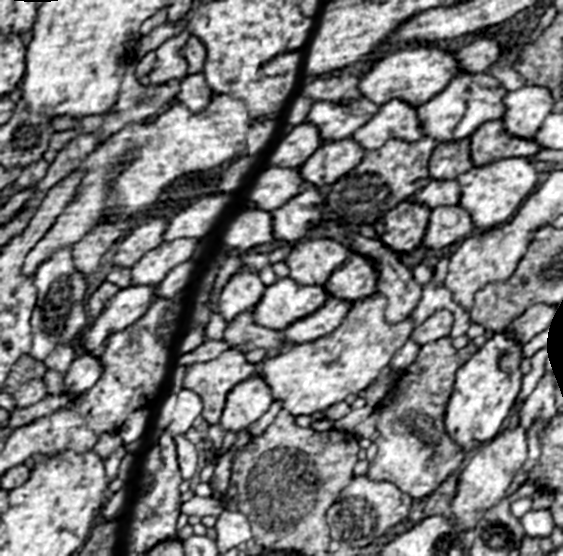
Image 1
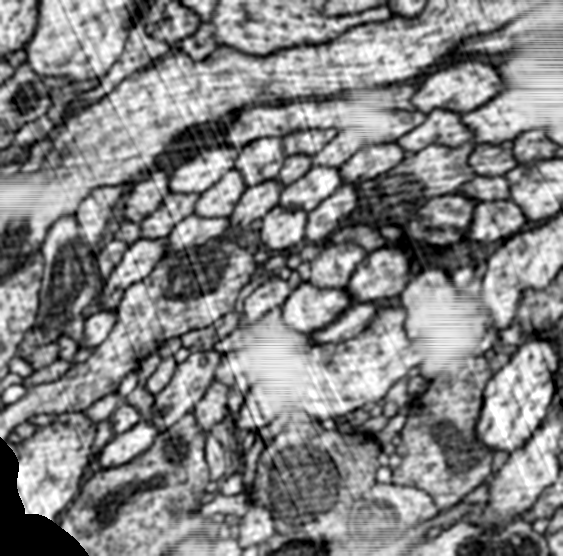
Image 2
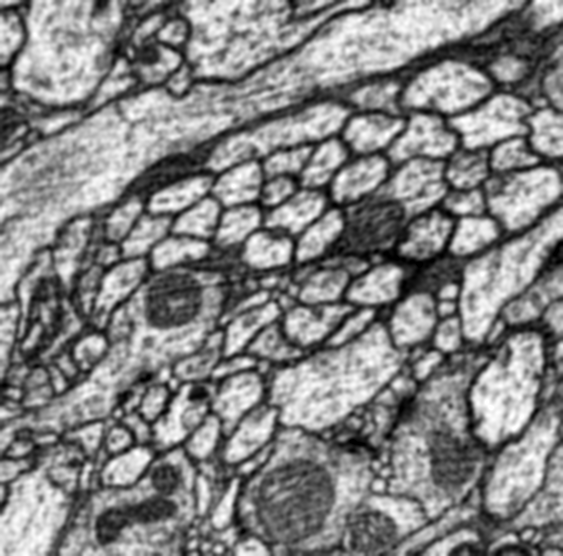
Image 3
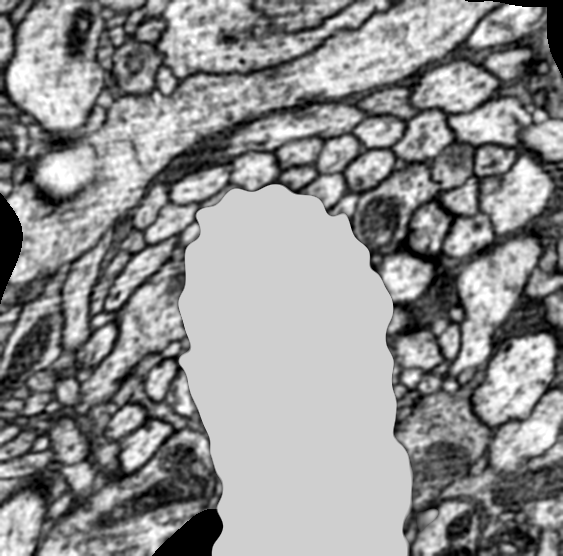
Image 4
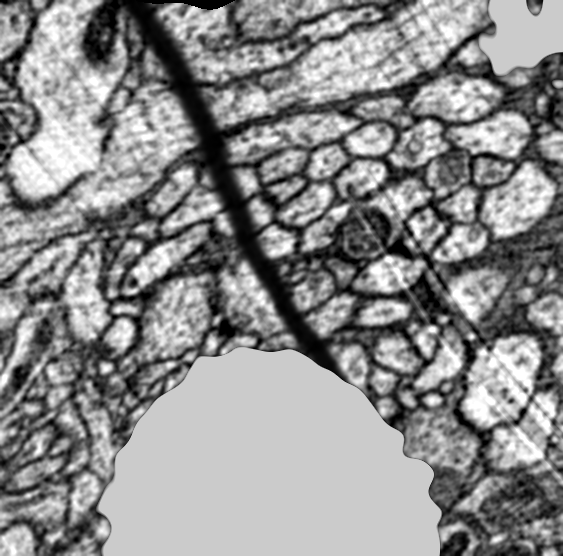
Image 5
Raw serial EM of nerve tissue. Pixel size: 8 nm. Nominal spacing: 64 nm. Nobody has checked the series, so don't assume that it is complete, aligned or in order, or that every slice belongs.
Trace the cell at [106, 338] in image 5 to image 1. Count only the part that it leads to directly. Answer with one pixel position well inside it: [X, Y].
[86, 371]

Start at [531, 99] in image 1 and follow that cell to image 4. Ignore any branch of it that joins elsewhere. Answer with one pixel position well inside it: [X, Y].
[550, 140]

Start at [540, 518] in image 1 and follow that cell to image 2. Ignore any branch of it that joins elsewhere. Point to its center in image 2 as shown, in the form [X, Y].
[562, 545]

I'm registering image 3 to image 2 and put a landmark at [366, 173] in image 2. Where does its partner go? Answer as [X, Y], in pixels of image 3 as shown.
[345, 198]

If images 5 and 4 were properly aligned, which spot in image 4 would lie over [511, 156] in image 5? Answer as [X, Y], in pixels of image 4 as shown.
[513, 145]

